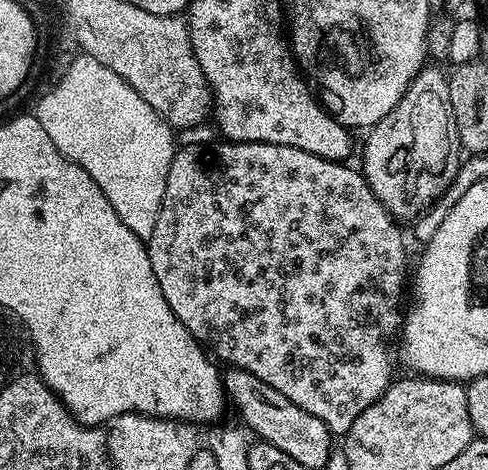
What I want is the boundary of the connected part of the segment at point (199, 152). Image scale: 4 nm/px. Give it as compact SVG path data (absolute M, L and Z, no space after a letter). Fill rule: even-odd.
M218 140L215 146L186 146L175 153L168 168L168 184L156 216L156 228L152 228L146 251L152 260L152 272L156 272L160 292L164 292L164 300L168 300L168 308L176 312L176 320L180 320L187 332L215 359L223 358L230 362L226 364L231 367L252 372L256 380L264 380L264 384L288 396L292 404L304 408L304 412L312 412L316 420L324 420L331 435L344 436L348 428L352 428L356 416L384 396L395 377L396 354L390 351L390 341L393 338L395 341L400 334L404 317L402 289L408 286L406 242L402 239L401 229L403 227L384 208L384 204L380 204L365 176L355 167L353 170L350 164L324 160L320 156L312 156L312 152L280 144Z

